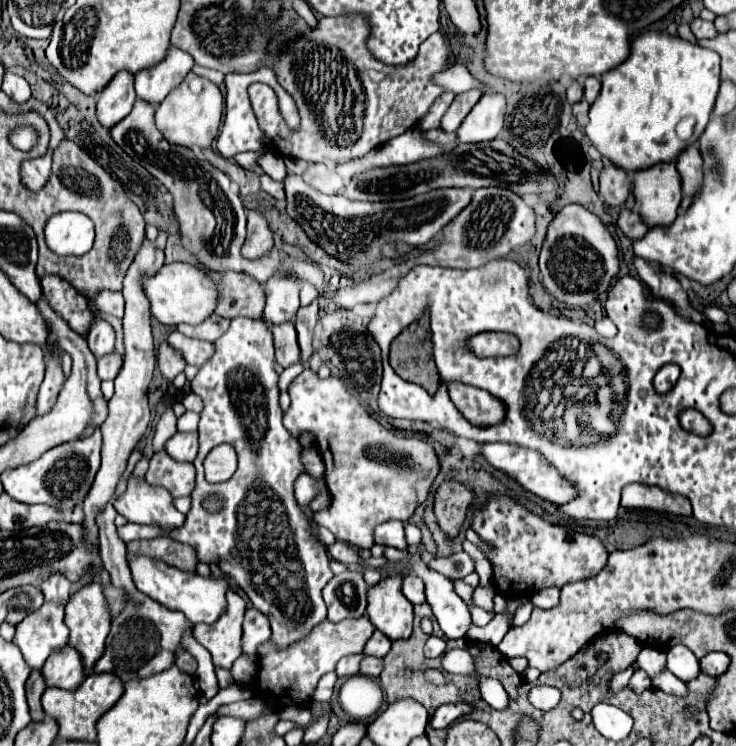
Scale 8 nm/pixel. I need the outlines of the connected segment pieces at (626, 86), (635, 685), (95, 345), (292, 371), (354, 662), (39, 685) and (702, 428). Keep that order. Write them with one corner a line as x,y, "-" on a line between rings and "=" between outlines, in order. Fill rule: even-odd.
646,30
632,40
630,56
616,68
602,74
602,90
598,94
598,100
590,106
590,122
586,124
584,132
602,156
606,156
610,162
624,170
644,170
658,162
674,162
682,148
698,140
702,130
706,128
718,94
718,86
720,56
714,50
702,48
680,36
670,36
658,30
-
686,116
696,118
696,128
690,140
680,140
676,136
676,124
=
636,670
636,674
630,678
630,684
628,684
636,694
642,694
646,688
650,688
652,684
650,684
650,678
648,678
648,674
644,672
644,670
=
98,318
90,332
88,332
88,348
92,350
92,354
96,358
102,358
106,354
112,354
114,352
114,330
108,322
104,322
102,318
=
302,360
300,362
296,362
296,364
292,364
292,366
288,366
282,374
280,374
280,382
278,382
278,386
280,386
280,390
286,390
288,388
288,384
300,374
304,370
304,364
302,364
=
356,654
356,656
344,656
338,664
336,664
336,674
338,678
350,678
358,674
358,662
364,658
364,654
=
32,670
28,680
26,680
26,698
28,698
28,706
30,706
30,714
32,714
34,722
38,722
46,716
42,710
42,704
40,704
44,690
46,690
44,676
40,674
40,670
=
682,410
678,418
680,418
680,424
682,424
684,430
696,432
700,436
710,434
710,424
708,424
708,420
700,412
696,412
696,410

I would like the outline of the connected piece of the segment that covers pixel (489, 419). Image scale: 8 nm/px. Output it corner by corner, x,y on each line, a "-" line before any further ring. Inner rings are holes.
448,382
448,392
454,406
474,426
496,426
506,418
504,404
486,390
478,390
462,382

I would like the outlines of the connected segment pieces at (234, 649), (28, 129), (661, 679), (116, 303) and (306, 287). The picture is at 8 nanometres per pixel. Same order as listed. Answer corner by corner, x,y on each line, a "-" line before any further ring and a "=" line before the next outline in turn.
230,590
226,614
214,624
194,626
194,638
212,654
212,664
216,668
230,670
234,660
242,654
242,618
246,602
=
16,126
10,132
10,144
22,152
30,152
38,142
38,130
32,126
=
664,668
662,672
658,672
658,674
652,678
652,682
654,688
664,690
664,692
670,692
670,694
674,694
674,696
686,694
686,684
684,684
678,676
674,676
670,670
666,670
666,668
=
100,290
94,298
88,300
90,312
96,318
96,312
104,314
114,314
118,318
124,316
124,298
120,292
110,292
110,290
=
302,282
302,290
300,290
300,302
302,302
302,306
310,304
314,298
318,298
318,290
310,282

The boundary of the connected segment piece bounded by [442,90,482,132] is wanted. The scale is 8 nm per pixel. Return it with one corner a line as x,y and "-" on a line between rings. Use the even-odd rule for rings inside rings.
468,90
468,92
462,92
454,98
448,114
444,114
444,120
442,120
442,130
446,132
454,132
458,130
458,126
464,122
464,118
468,116
468,112
476,106
476,102
480,100
482,92
480,90

